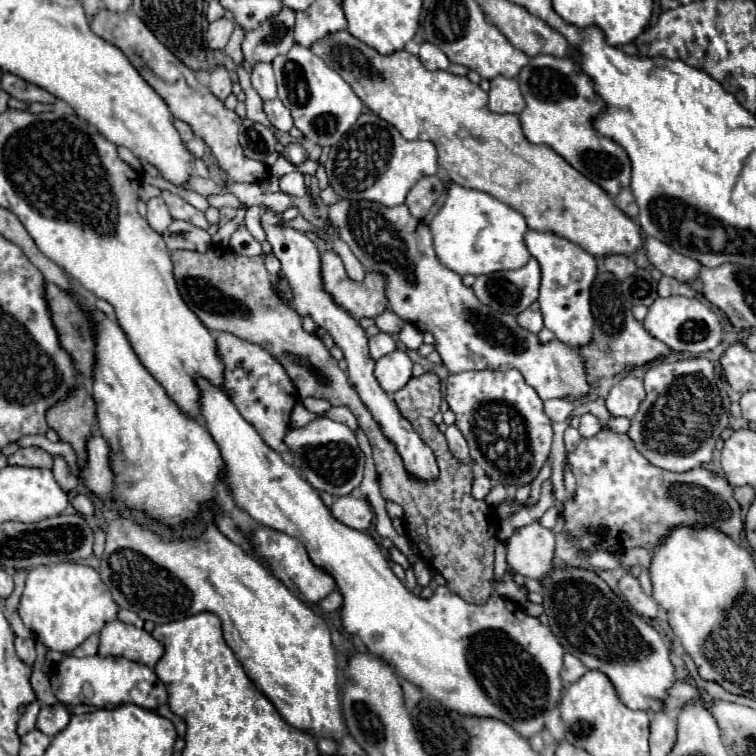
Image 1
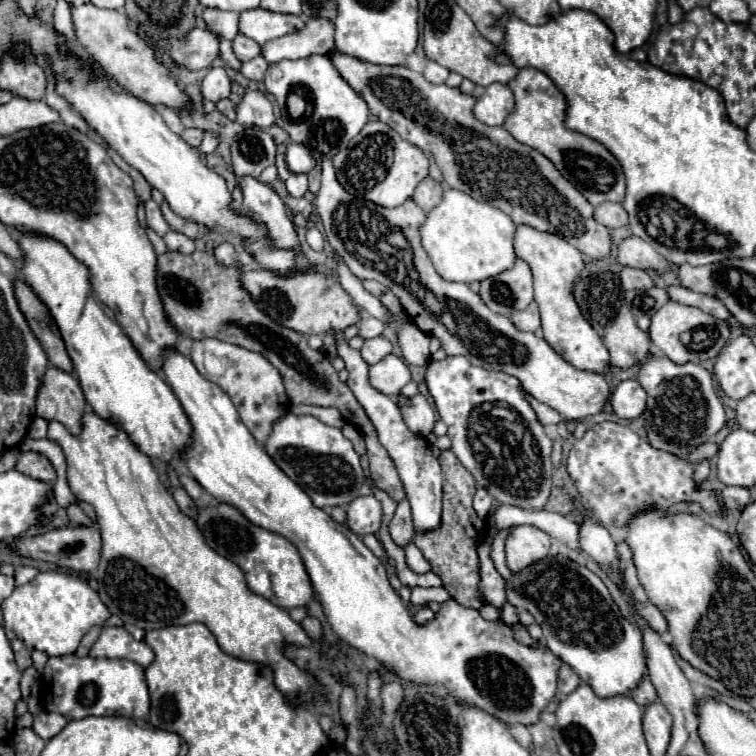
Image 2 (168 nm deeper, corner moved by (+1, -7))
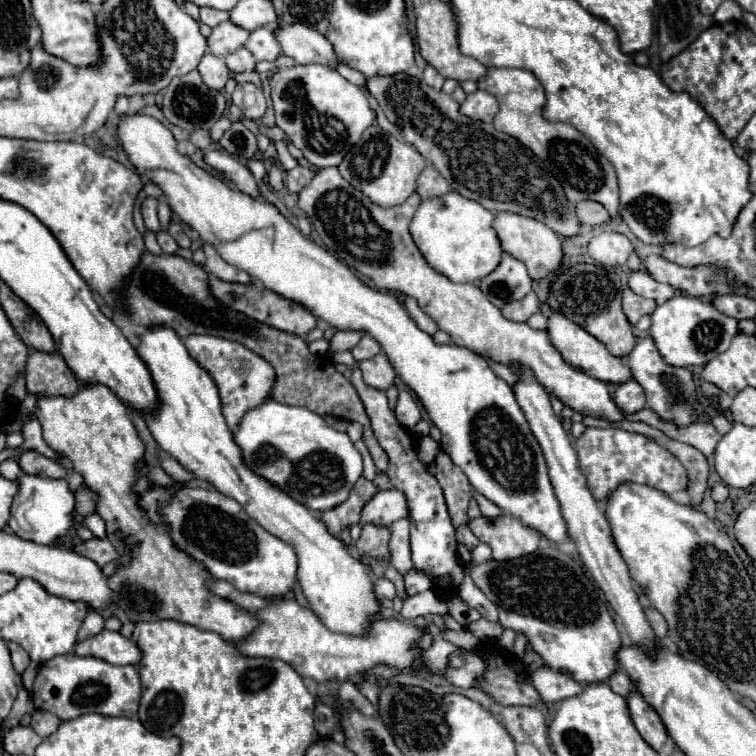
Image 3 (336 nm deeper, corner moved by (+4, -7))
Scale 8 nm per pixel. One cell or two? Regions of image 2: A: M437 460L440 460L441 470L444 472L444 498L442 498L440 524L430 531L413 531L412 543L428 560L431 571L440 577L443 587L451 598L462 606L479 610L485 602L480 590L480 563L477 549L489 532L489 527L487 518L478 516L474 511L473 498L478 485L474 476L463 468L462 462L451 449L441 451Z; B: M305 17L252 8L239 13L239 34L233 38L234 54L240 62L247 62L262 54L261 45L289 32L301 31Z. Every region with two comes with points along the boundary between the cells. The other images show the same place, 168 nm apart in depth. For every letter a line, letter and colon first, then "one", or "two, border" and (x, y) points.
A: one
B: two, border (239, 33), (254, 39), (260, 45)

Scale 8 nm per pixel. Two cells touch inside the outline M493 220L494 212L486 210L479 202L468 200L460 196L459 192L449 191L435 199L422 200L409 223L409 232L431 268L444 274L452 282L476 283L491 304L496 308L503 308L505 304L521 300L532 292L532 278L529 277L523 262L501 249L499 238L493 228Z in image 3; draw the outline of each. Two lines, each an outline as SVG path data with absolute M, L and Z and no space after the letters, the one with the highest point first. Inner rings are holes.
M449 191L435 199L422 200L409 223L409 232L412 233L415 245L431 268L444 274L452 282L477 284L497 268L504 252L493 228L493 220L494 212L486 210L479 202L468 200L460 196L459 192Z
M502 252L497 268L477 285L496 308L503 308L505 304L521 300L532 292L532 278L527 267L507 252Z

